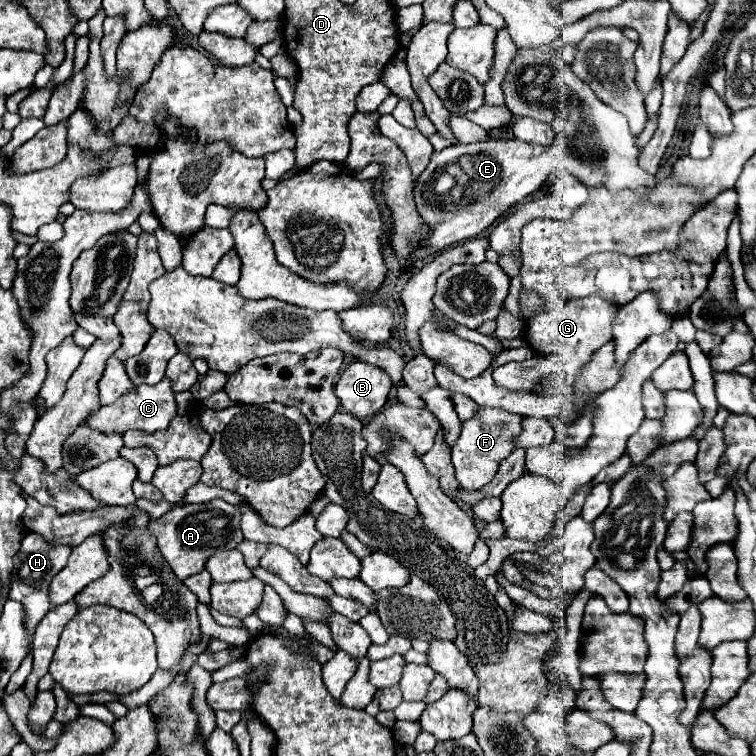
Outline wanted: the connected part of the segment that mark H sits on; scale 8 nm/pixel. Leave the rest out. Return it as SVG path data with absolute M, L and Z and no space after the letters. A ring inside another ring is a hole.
M25 533L21 541L21 549L13 557L13 571L11 571L11 591L9 599L21 601L27 613L27 629L35 631L37 623L49 611L49 583L51 579L67 565L67 557L71 555L69 545L53 545L37 533Z

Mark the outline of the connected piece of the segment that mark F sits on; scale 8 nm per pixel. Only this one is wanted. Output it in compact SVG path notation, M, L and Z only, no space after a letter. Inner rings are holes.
M479 407L471 419L461 423L461 435L455 441L455 447L451 447L451 463L455 467L455 479L459 481L461 491L477 491L495 477L499 463L509 457L515 448L513 439L522 430L521 421L521 416L505 409Z

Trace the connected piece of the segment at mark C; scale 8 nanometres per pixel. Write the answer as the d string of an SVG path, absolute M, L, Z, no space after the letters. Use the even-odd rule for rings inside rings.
M163 377L157 385L139 385L135 391L129 391L121 395L115 403L103 405L99 411L91 413L87 423L93 429L105 431L105 433L125 433L129 429L141 429L147 433L167 429L167 425L177 415L177 403L175 403L175 391L171 387L169 377Z

